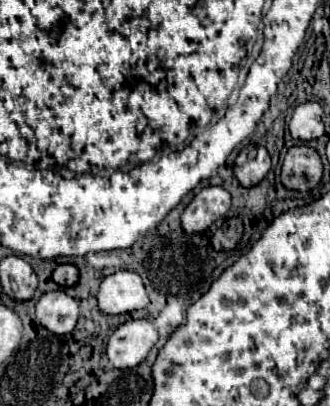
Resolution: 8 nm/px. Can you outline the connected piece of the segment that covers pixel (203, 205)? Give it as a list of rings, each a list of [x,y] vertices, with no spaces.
[[[221,185],[203,187],[181,215],[181,225],[185,233],[205,231],[215,219],[227,215],[231,209],[231,195]]]

